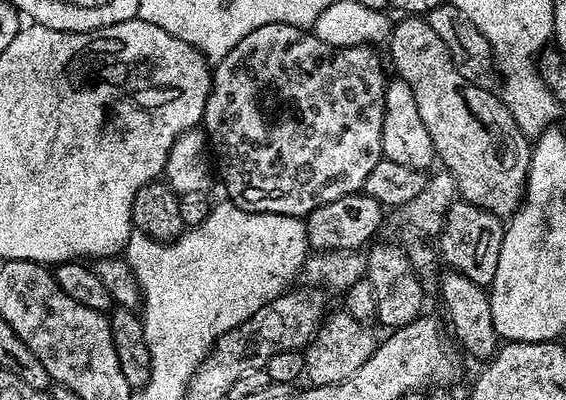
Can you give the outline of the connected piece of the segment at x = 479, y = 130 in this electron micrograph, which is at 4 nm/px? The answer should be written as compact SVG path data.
M404 17L393 26L388 37L386 50L392 54L395 74L410 89L414 89L414 101L418 101L418 113L426 129L430 129L430 141L434 141L437 160L449 171L456 182L459 198L473 203L501 217L511 217L524 202L524 186L528 183L528 166L532 160L529 136L521 133L510 109L495 90L487 91L478 85L470 85L462 73L456 71L446 45L438 38L438 33L430 29L427 18Z

